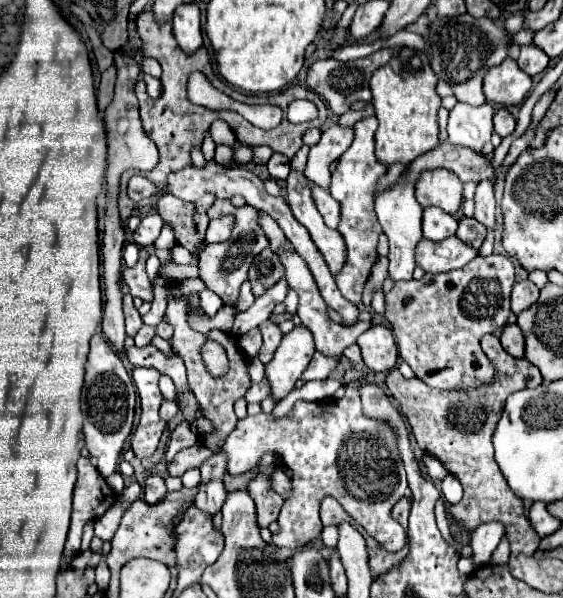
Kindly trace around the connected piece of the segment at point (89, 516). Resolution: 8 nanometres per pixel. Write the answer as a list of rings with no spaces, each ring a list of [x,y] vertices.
[[[79,458],[77,472],[79,478],[73,496],[73,516],[71,516],[69,536],[63,552],[69,558],[75,557],[75,554],[80,552],[83,526],[103,516],[103,512],[107,512],[107,508],[113,506],[117,498],[117,494],[109,488],[109,484],[89,462],[89,458]]]

